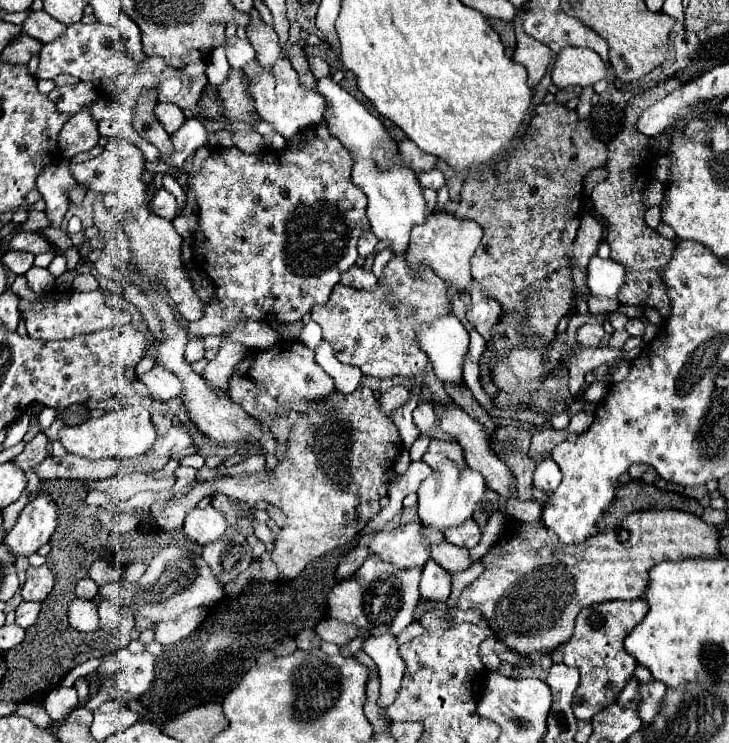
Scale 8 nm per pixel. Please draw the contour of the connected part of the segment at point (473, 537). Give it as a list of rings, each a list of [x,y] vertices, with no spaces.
[[[470,519],[470,521],[466,521],[466,525],[448,529],[448,531],[444,533],[444,537],[446,537],[446,541],[452,543],[452,545],[472,549],[472,547],[480,541],[480,527],[476,525],[474,519]]]

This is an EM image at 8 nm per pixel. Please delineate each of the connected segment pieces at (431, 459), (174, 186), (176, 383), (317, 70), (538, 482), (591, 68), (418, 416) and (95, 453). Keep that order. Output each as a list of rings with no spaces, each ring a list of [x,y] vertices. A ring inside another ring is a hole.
[[[432,439],[422,461],[428,463],[432,469],[438,469],[444,461],[454,461],[460,469],[466,469],[464,451],[462,451],[458,441],[436,441],[436,439]]]
[[[168,173],[168,175],[164,175],[164,189],[178,197],[178,213],[180,213],[180,211],[184,209],[184,205],[186,205],[186,193],[184,193],[184,187],[176,181],[174,175]]]
[[[154,365],[148,373],[144,373],[140,377],[140,381],[146,383],[152,399],[156,399],[156,401],[168,401],[182,393],[182,381],[178,379],[178,375],[174,375],[172,371],[164,369],[160,365]]]
[[[316,57],[316,59],[310,61],[310,71],[312,71],[312,75],[314,75],[316,79],[322,79],[322,77],[328,77],[328,75],[330,75],[328,63],[326,63],[324,59],[320,59],[320,57]]]
[[[546,457],[542,459],[538,465],[536,465],[536,471],[534,471],[534,487],[540,489],[540,491],[554,491],[562,481],[562,473],[558,469],[558,465]]]
[[[586,47],[562,49],[552,69],[552,83],[556,87],[568,87],[568,85],[586,87],[594,85],[604,77],[606,77],[604,61],[596,51]]]
[[[426,401],[420,403],[420,405],[414,409],[412,417],[414,417],[414,423],[416,423],[416,427],[420,429],[420,433],[430,431],[432,425],[434,425],[434,421],[436,421],[436,413],[434,413],[432,403],[426,403]]]
[[[140,405],[124,407],[118,411],[110,411],[104,417],[98,419],[88,419],[80,425],[64,425],[60,429],[60,443],[66,451],[80,455],[80,457],[90,457],[90,459],[132,459],[148,451],[156,441],[156,431],[150,421],[148,409]]]

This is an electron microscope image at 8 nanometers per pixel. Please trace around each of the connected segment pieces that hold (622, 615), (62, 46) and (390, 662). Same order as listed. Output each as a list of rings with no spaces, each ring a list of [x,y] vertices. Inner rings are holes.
[[[644,599],[596,603],[578,613],[574,635],[562,645],[564,663],[580,669],[580,685],[572,699],[572,711],[578,719],[590,721],[598,711],[614,703],[626,681],[634,675],[636,661],[626,653],[624,639],[646,617],[646,613],[648,603]]]
[[[74,23],[74,25],[68,25],[66,31],[60,37],[56,37],[54,41],[50,41],[50,43],[46,43],[42,47],[42,51],[40,51],[40,63],[38,63],[38,69],[36,69],[36,77],[38,79],[54,79],[60,73],[68,73],[68,75],[74,75],[74,77],[78,77],[82,81],[90,81],[96,89],[118,89],[118,91],[126,91],[128,95],[132,95],[132,99],[141,97],[137,102],[135,112],[129,109],[127,113],[130,125],[132,125],[134,121],[140,121],[140,119],[142,121],[158,121],[154,116],[154,107],[157,101],[153,99],[156,99],[156,93],[158,93],[158,79],[160,79],[162,71],[168,69],[168,67],[170,65],[166,63],[166,59],[164,57],[156,57],[156,55],[152,55],[152,57],[146,55],[142,63],[138,63],[136,59],[132,59],[128,55],[128,49],[126,49],[120,33],[112,25],[108,25],[108,23],[90,23],[90,25],[86,25],[86,23]],[[146,99],[150,99],[154,103],[154,107],[150,109],[150,113],[148,113],[148,109],[138,109],[138,103],[146,101]]]
[[[370,635],[364,641],[364,651],[374,659],[374,663],[378,665],[378,677],[380,677],[380,707],[382,711],[386,711],[386,705],[390,705],[390,701],[394,701],[398,689],[400,689],[400,681],[404,675],[404,661],[400,657],[398,651],[398,641],[392,635]]]

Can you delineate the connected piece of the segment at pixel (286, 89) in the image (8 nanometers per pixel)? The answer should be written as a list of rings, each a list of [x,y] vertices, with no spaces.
[[[284,57],[278,59],[278,65],[274,65],[274,71],[266,71],[266,69],[262,69],[262,65],[258,61],[254,61],[254,65],[250,65],[250,69],[246,69],[246,75],[250,79],[250,93],[256,101],[256,111],[260,113],[262,121],[268,121],[270,125],[274,125],[282,137],[288,139],[296,131],[300,131],[304,127],[312,127],[322,121],[322,115],[326,109],[324,97],[316,91],[308,91],[308,89],[300,87],[298,75],[292,69],[288,59],[284,59]]]

